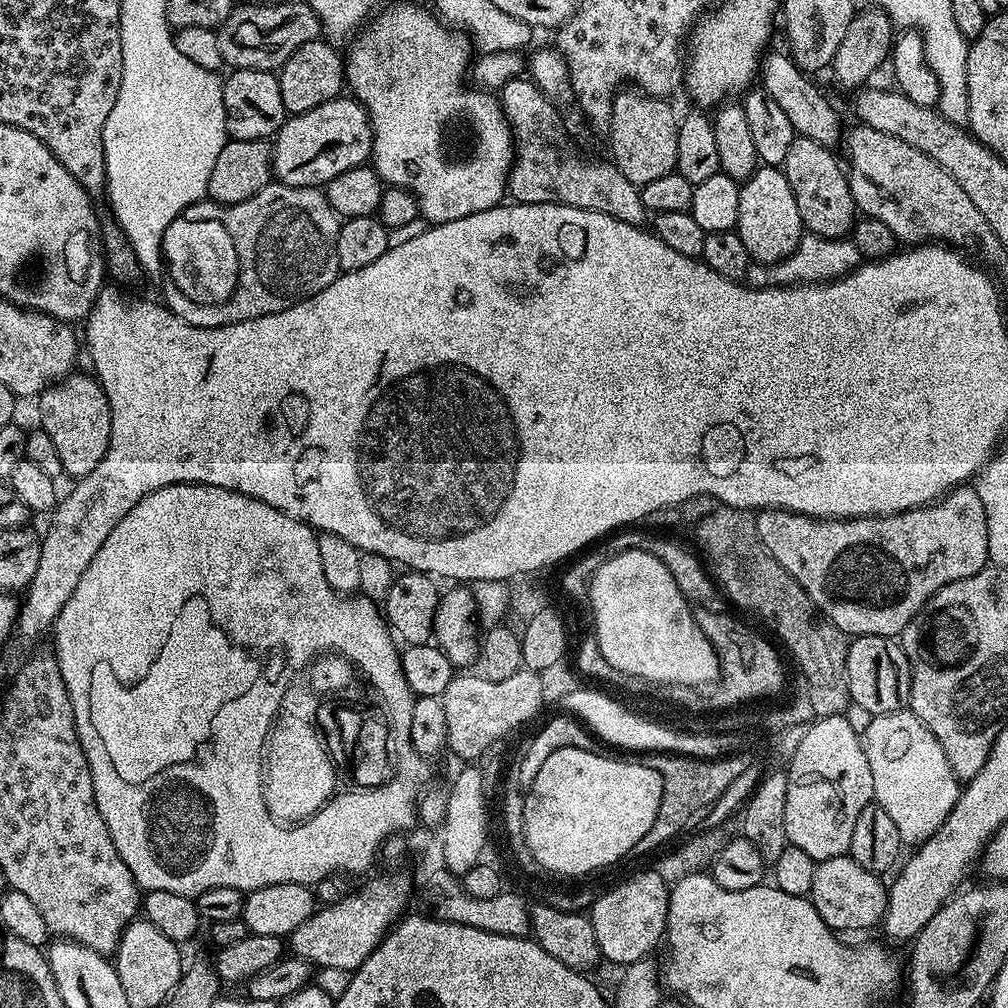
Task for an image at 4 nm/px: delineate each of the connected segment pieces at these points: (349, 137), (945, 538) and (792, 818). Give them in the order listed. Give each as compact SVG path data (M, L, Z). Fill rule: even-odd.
M337 98L322 106L289 115L272 146L272 175L295 188L320 188L351 168L361 167L372 155L372 121L355 99Z
M961 486L953 488L947 496L934 504L923 508L911 508L909 512L896 512L893 516L864 516L861 520L813 520L797 512L785 512L783 508L770 508L756 516L758 538L764 543L766 552L779 562L802 586L802 590L810 597L816 608L822 613L823 619L837 627L849 638L858 636L887 636L896 638L913 620L928 599L942 586L955 580L970 578L978 574L989 563L988 535L986 534L986 510L982 506L982 498L978 498L975 487Z
M844 714L816 718L811 721L806 738L798 745L797 753L788 763L786 771L786 838L817 862L849 855L850 838L854 838L854 822L867 804L874 800L874 774L866 762L862 736L854 732Z

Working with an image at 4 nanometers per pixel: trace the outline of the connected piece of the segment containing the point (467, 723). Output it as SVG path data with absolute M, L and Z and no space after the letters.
M521 670L518 674L510 674L510 678L502 678L502 682L494 682L493 680L485 680L483 675L475 674L476 676L464 676L468 674L453 675L450 686L446 686L442 701L446 714L446 734L448 735L447 751L452 751L454 755L461 756L464 762L476 762L481 755L488 748L488 744L495 742L495 740L503 740L508 736L507 732L512 732L515 728L520 728L540 707L544 704L544 684L542 681L541 673L533 672L531 670Z

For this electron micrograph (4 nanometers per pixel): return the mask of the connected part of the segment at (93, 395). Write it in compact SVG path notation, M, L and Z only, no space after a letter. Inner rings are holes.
M69 374L63 380L49 384L38 397L39 427L48 435L58 450L60 467L72 478L90 474L106 454L110 442L112 407L95 375Z

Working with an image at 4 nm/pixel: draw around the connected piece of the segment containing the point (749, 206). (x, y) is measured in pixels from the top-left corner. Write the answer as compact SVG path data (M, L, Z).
M757 167L754 175L740 184L738 218L734 230L742 238L755 263L772 265L794 254L806 229L802 222L802 214L798 214L794 190L790 190L790 182L779 167Z

